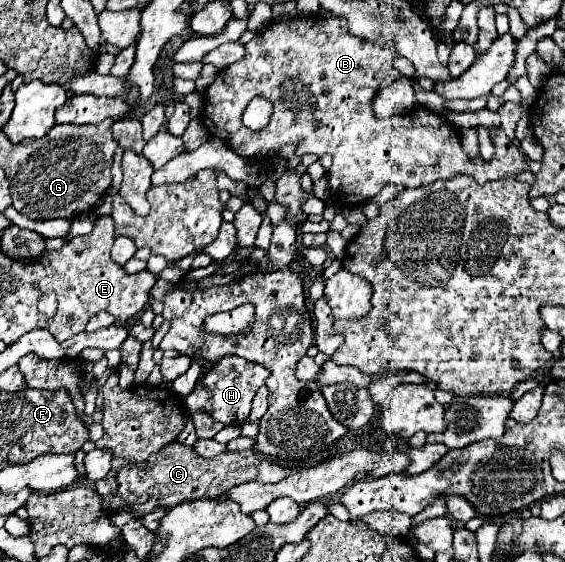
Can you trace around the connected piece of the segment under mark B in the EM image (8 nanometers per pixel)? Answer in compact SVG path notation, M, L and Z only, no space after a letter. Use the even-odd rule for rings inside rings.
M296 16L290 20L272 22L246 44L244 58L220 72L212 86L206 90L202 122L206 124L210 134L222 138L236 154L246 158L264 156L266 152L276 150L282 144L296 144L298 156L330 154L334 160L332 171L328 173L330 192L338 198L342 206L362 204L380 194L380 190L390 182L400 184L404 188L412 188L430 184L434 180L446 180L456 174L470 174L476 178L478 184L484 184L488 180L498 180L502 176L516 174L518 170L526 170L526 156L506 138L506 134L500 128L490 136L496 150L494 158L486 162L480 156L474 160L468 158L462 152L456 128L426 108L418 108L418 114L404 114L386 120L376 118L372 110L372 98L378 90L378 84L390 74L394 58L394 48L378 48L374 44L368 44L368 40L352 36L348 32L346 20L338 16ZM254 96L264 96L274 104L272 120L266 128L256 132L242 124L242 112Z

